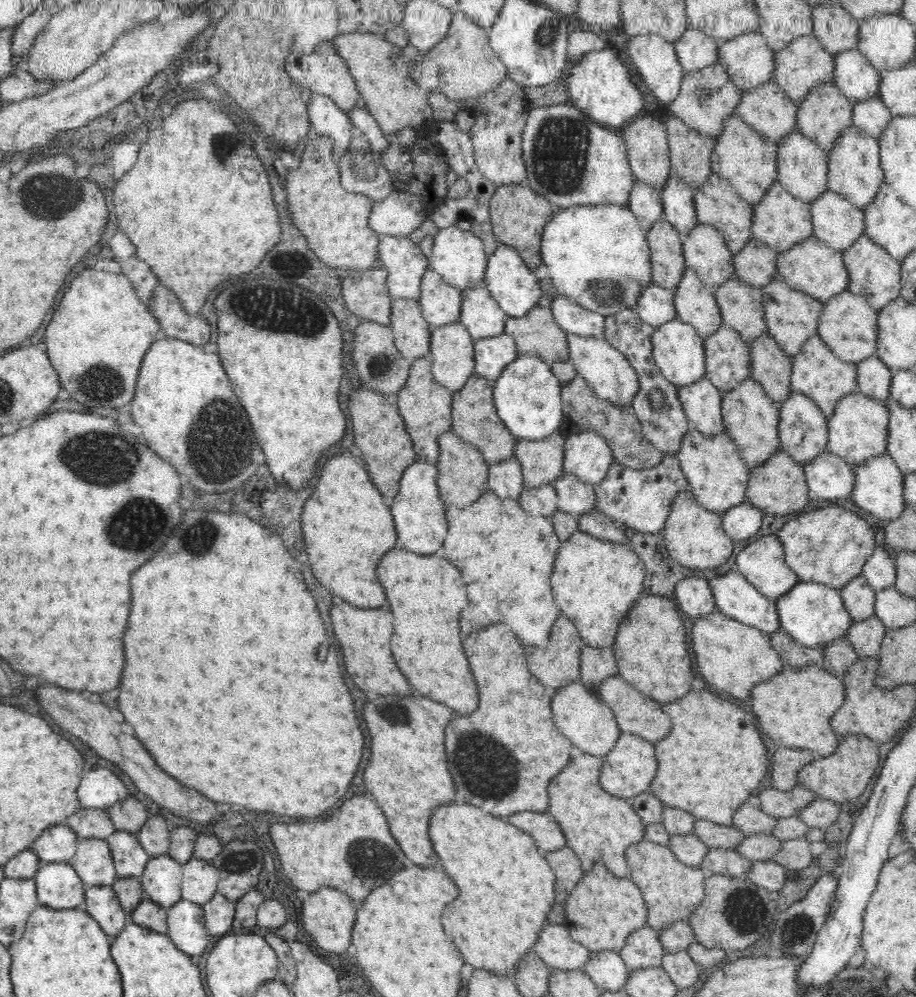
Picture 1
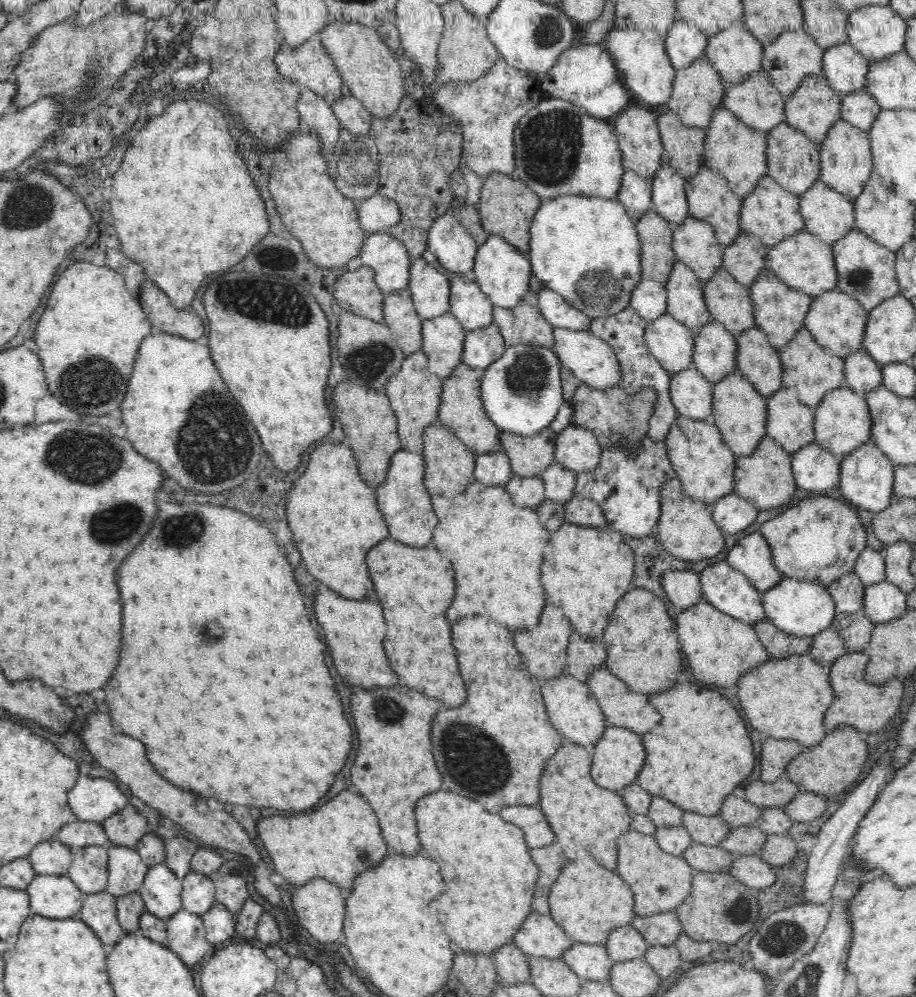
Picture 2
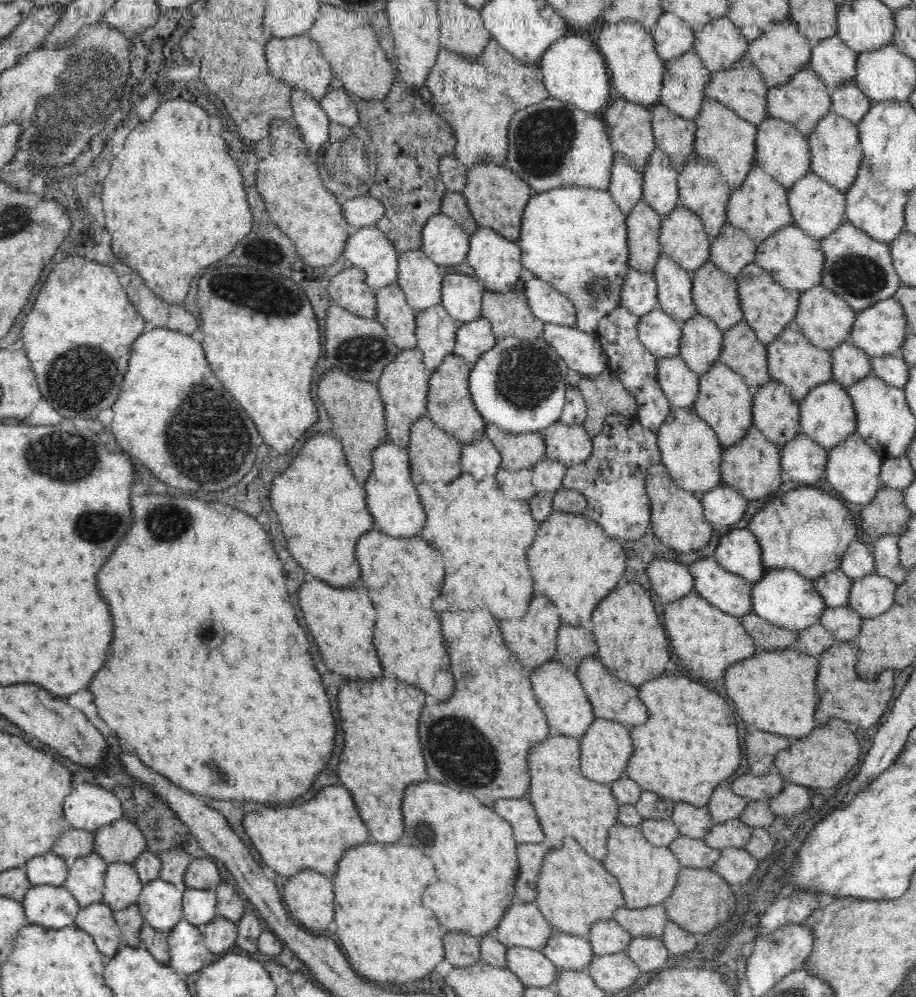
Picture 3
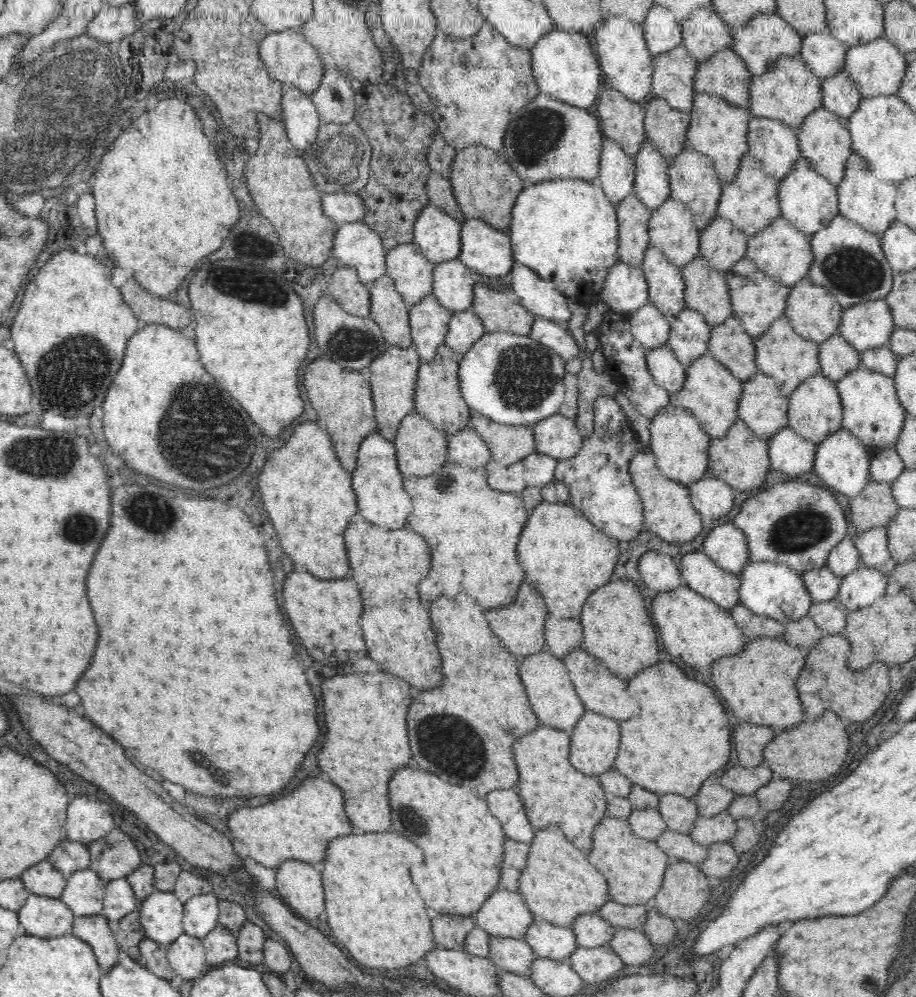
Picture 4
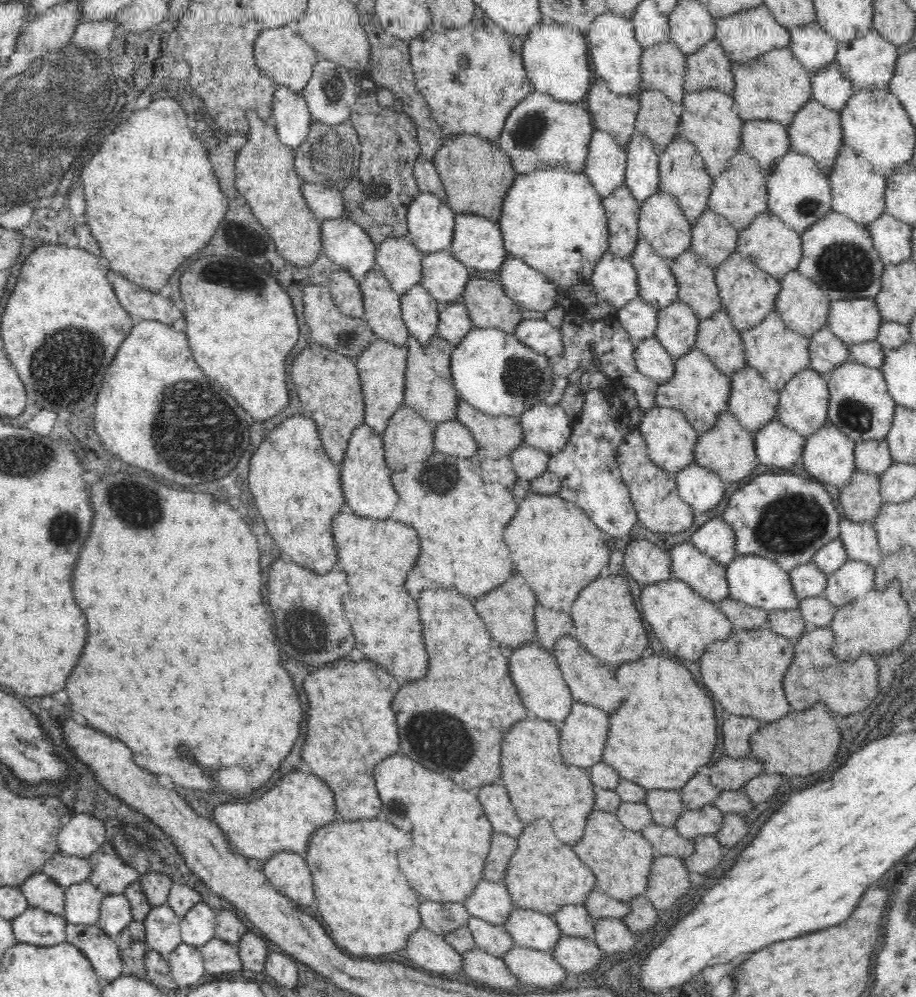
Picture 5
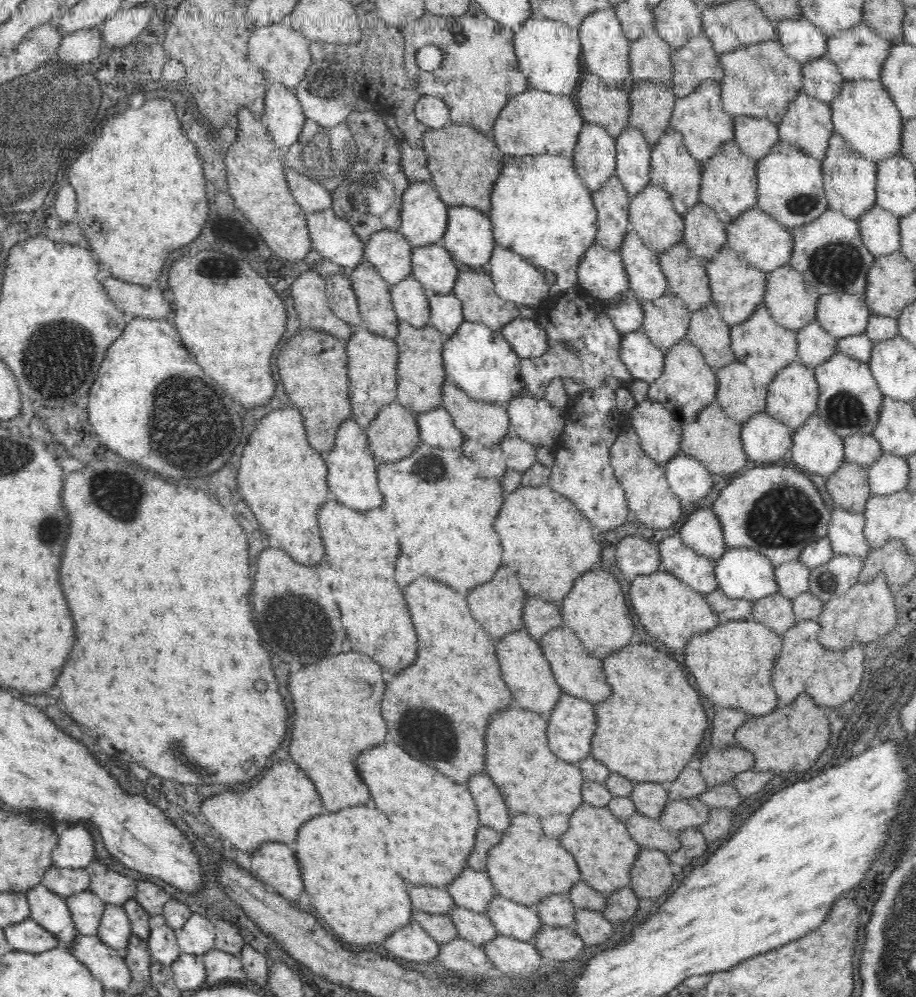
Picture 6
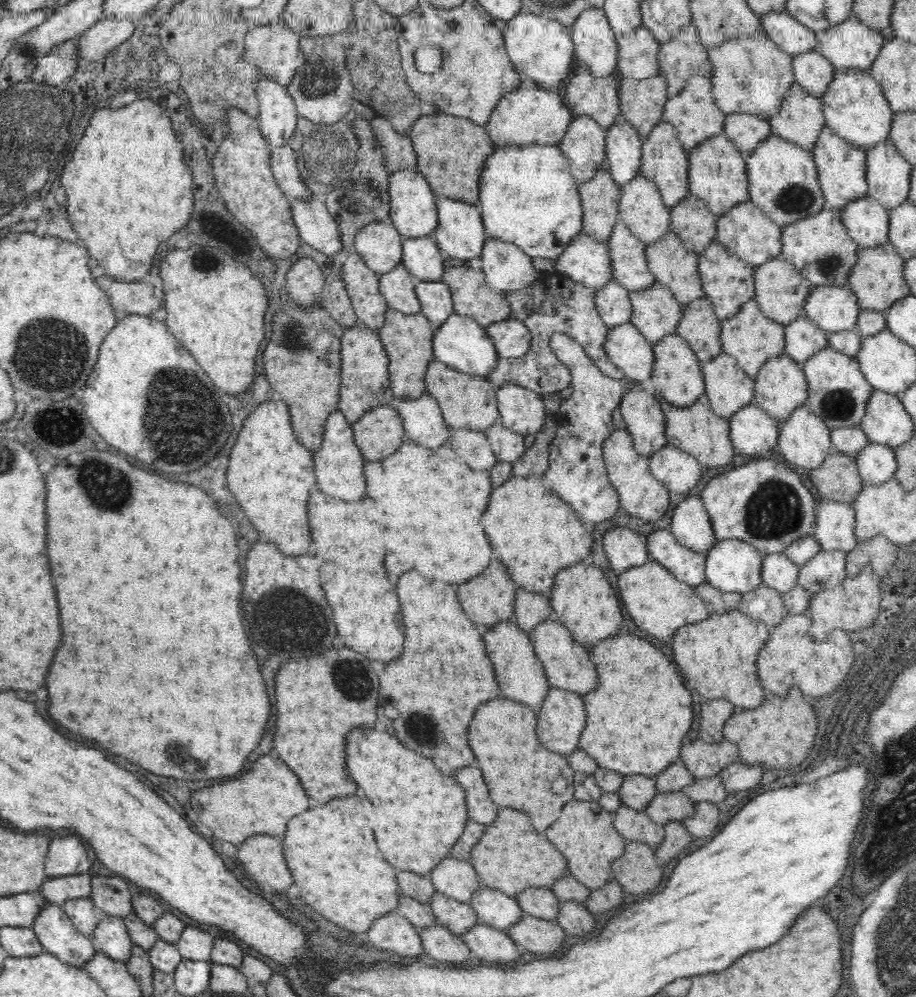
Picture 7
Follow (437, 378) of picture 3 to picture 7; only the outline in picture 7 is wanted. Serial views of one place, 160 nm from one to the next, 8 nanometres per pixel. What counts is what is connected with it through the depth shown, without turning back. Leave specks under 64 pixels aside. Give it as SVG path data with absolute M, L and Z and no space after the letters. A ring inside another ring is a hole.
M387 305L387 309L384 310L383 325L380 330L374 331L378 334L388 357L388 376L393 396L417 397L426 392L424 373L433 358L431 347L433 329L426 315L422 312L406 315L392 308L392 305Z

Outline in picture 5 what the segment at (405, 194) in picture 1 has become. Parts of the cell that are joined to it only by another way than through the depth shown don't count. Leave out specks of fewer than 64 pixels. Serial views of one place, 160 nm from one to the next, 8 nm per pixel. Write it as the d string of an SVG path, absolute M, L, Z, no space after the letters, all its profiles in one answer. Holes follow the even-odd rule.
M302 182L301 193L307 205L320 221L340 219L345 216L341 187Z

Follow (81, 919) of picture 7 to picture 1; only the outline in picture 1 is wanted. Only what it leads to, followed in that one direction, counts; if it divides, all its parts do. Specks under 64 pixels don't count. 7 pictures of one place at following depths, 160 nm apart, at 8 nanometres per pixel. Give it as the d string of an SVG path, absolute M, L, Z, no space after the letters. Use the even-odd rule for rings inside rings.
M90 838L81 839L77 844L75 855L69 860L73 869L80 876L86 886L111 886L118 877L114 861L106 839Z

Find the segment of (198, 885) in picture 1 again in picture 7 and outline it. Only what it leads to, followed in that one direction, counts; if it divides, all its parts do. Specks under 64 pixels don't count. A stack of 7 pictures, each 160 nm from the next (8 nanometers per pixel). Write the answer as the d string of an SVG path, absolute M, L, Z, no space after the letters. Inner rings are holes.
M185 926L180 941L176 944L183 960L209 961L215 938L198 926Z

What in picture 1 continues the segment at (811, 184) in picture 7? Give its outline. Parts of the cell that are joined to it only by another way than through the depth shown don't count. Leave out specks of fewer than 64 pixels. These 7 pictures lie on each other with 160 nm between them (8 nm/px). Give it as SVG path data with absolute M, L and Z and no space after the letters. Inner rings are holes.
M830 190L823 192L810 203L810 213L811 221L813 222L813 236L832 249L842 252L848 250L859 236L865 234L863 209L854 206L841 194Z

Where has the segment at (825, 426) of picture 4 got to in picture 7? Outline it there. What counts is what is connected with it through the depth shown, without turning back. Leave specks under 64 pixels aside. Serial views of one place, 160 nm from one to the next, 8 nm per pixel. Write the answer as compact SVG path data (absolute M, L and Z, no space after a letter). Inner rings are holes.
M780 354L768 358L753 376L752 402L765 410L777 422L789 417L789 414L806 400L806 381L801 365L789 355Z

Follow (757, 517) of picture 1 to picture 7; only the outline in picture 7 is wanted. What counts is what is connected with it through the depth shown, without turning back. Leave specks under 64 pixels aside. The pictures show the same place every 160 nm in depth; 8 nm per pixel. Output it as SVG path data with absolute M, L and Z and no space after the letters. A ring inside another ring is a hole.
M666 444L648 457L648 469L676 500L678 494L688 494L702 478L701 465L695 456Z

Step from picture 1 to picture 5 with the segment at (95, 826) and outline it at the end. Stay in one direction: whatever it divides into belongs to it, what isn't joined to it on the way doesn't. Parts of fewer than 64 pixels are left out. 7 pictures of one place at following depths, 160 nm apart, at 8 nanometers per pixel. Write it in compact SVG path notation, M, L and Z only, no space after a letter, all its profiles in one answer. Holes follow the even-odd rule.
M58 850L50 860L44 863L43 871L60 886L66 888L70 884L78 884L88 879L91 866L88 857L72 857Z

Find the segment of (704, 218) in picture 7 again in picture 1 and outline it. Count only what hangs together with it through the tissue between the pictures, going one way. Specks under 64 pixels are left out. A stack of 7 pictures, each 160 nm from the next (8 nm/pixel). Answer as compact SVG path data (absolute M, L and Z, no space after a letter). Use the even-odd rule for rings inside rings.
M753 238L740 254L733 256L735 274L754 289L762 289L778 277L778 255L765 242Z

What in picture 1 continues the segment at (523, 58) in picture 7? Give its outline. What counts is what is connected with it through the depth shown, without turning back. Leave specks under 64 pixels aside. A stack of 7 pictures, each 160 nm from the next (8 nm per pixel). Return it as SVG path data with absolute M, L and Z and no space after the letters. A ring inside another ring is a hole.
M610 48L592 50L583 56L580 62L567 69L563 76L563 81L568 87L569 103L585 113L593 123L602 122L609 128L614 126L614 129L638 119L646 104L644 94L630 79L628 66L622 64L620 59L621 57Z

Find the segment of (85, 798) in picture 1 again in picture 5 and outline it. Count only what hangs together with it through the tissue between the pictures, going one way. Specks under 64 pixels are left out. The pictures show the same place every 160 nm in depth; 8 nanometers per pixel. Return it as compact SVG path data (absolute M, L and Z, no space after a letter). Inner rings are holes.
M93 813L70 814L69 822L59 830L58 850L72 857L87 858L107 840L105 821Z

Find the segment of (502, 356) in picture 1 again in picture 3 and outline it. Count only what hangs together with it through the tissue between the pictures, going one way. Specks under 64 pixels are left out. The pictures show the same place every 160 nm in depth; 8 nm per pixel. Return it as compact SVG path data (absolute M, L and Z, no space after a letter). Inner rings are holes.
M483 316L472 322L459 323L453 354L462 357L468 364L474 364L497 340L498 335L491 322Z

